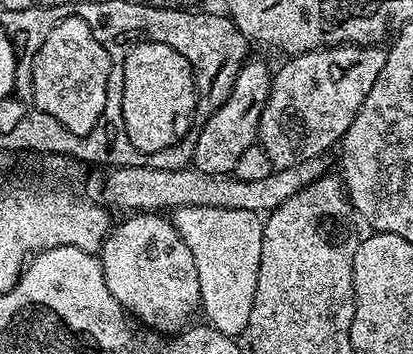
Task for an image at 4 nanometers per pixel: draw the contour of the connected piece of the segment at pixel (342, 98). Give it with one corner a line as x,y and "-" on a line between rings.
332,45
286,59
273,74
270,94
258,124
257,144
268,155
271,166
275,170
295,167
305,160
321,158
333,145
335,148
348,131
352,119
356,119
368,91
372,91
372,83
376,83
386,62
386,55
387,50
376,45

